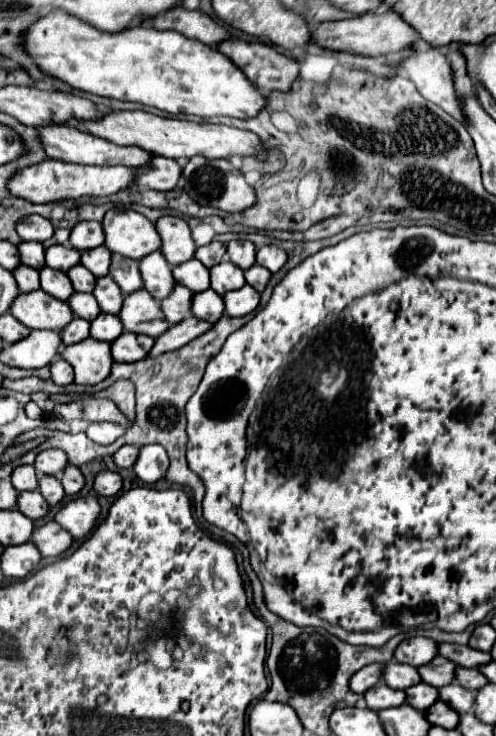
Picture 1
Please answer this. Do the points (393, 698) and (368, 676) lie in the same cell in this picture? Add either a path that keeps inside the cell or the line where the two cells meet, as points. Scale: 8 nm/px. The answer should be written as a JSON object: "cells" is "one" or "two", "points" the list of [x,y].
{"cells":"two","points":[[363,696],[367,689],[371,689],[371,687],[374,687],[375,685],[378,685],[380,682],[382,682]]}

